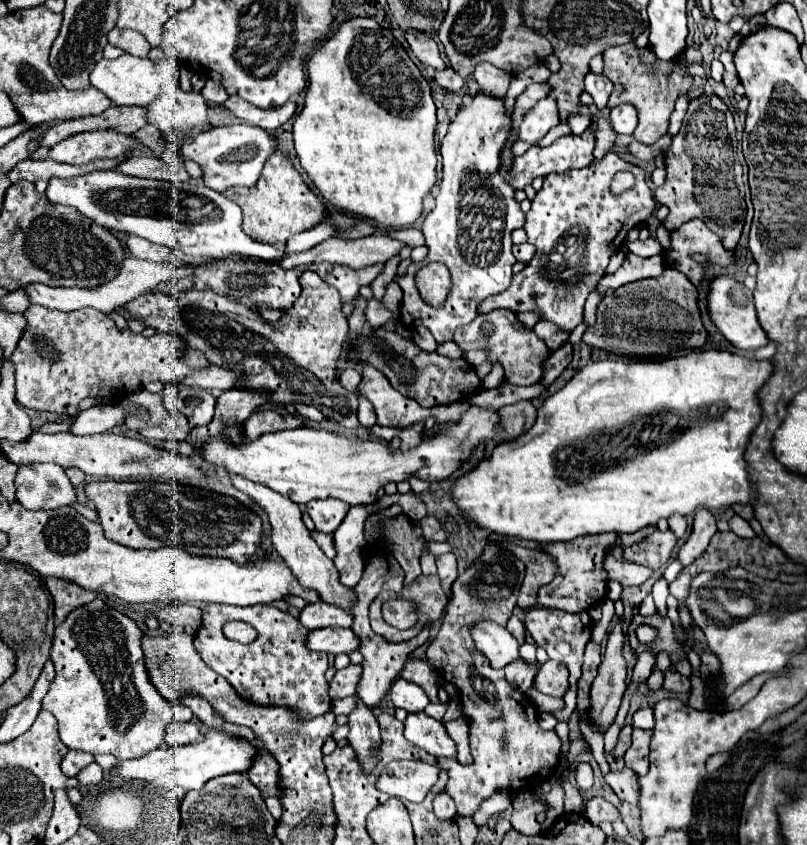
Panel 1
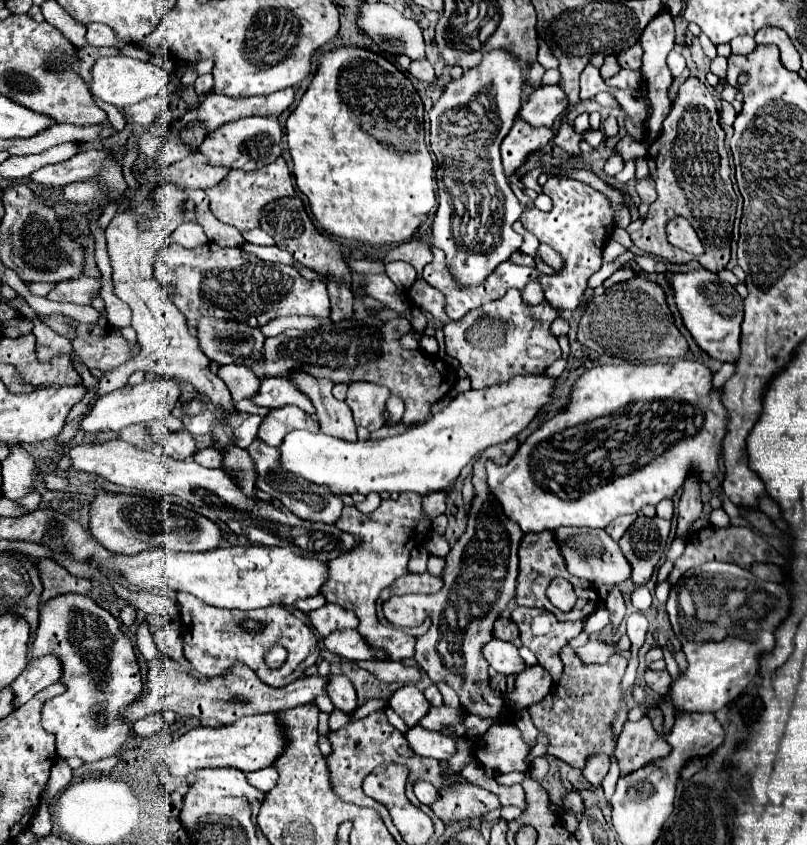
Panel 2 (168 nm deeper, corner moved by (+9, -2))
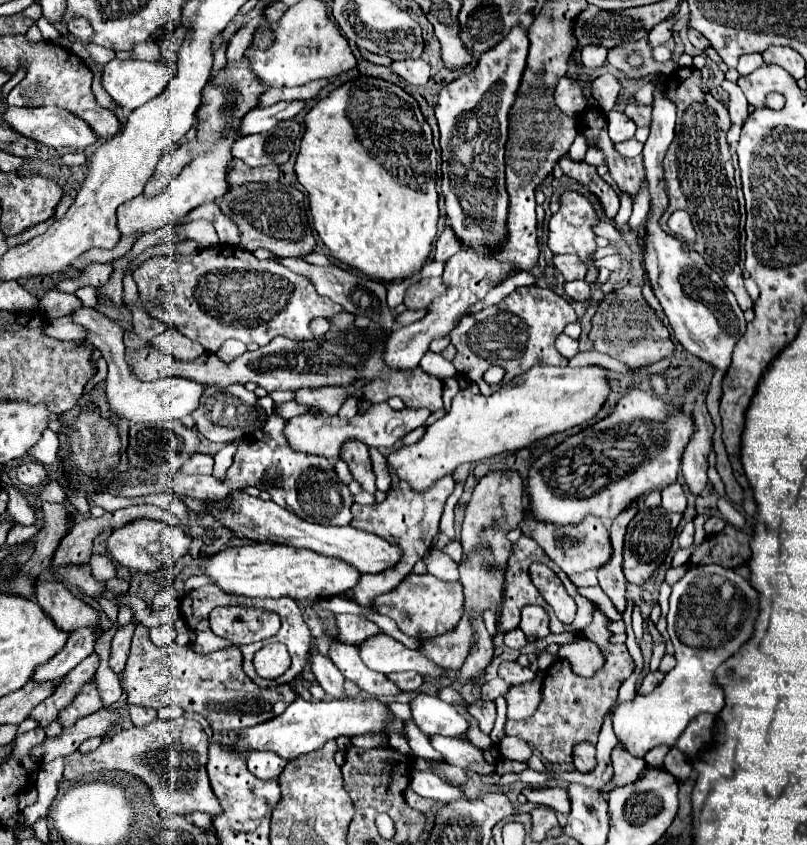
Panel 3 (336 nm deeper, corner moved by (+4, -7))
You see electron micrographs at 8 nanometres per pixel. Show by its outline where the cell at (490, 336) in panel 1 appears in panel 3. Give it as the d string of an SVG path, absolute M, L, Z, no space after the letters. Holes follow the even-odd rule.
M529 286L517 288L511 296L507 296L497 306L489 306L477 314L465 316L459 326L451 330L451 344L457 348L457 356L453 358L453 366L459 374L473 380L481 392L493 394L499 386L489 386L483 382L483 374L489 366L501 366L505 370L505 378L501 384L511 382L511 378L527 372L535 364L553 364L553 366L567 366L567 358L563 358L557 348L555 340L563 332L563 328L571 322L577 322L577 314L573 306L557 296L551 288ZM511 348L519 348L511 354Z

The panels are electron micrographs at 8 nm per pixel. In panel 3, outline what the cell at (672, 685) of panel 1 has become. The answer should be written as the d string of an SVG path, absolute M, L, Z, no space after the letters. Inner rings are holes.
M649 672L649 674L645 674L641 686L637 688L637 694L649 694L661 680L663 680L661 672Z

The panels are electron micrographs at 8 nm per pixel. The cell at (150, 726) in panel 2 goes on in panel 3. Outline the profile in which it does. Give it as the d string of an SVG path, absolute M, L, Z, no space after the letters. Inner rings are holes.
M129 706L129 716L135 726L143 726L143 724L155 720L157 712L151 708L143 708L143 706Z

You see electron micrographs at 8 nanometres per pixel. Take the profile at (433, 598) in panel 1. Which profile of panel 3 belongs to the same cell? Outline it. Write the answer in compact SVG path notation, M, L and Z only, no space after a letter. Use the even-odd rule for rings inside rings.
M411 572L395 590L377 596L373 610L393 618L403 634L429 640L451 632L459 616L463 616L463 586L459 586L459 582L441 582L431 574L419 576Z

